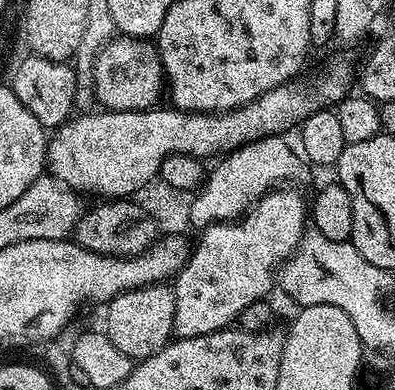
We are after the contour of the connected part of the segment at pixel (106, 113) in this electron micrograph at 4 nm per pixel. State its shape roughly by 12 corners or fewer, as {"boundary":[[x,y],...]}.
{"boundary":[[333,63],[234,111],[97,109],[52,132],[48,174],[133,197],[172,155],[284,136],[350,94]]}

